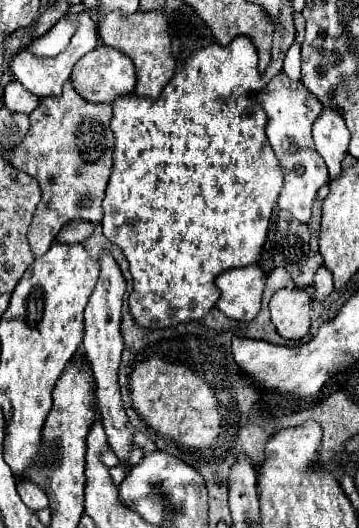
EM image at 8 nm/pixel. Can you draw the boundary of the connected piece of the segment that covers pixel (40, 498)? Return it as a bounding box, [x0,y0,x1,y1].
[17,481,47,511]

